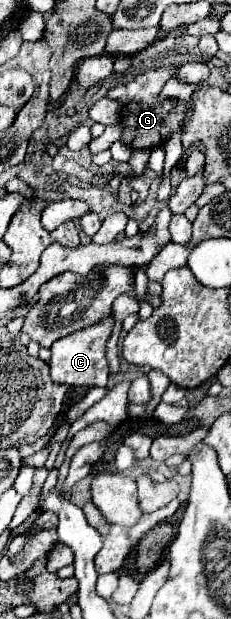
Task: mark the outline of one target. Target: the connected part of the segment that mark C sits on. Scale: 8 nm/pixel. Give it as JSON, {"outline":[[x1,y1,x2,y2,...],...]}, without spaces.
{"outline":[[113,314,105,316,93,326,87,326,79,332,73,332,51,346,51,380,69,386,105,386,109,378,109,360,107,360,107,340,115,324]]}

